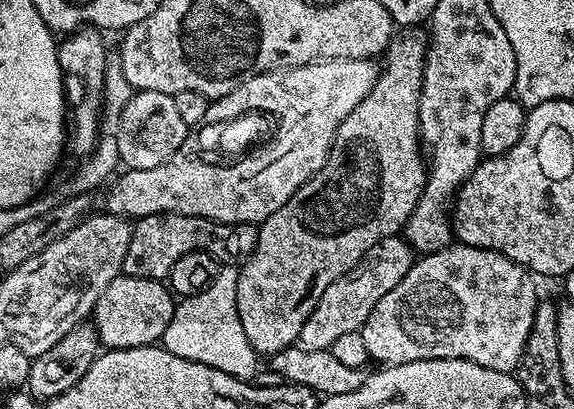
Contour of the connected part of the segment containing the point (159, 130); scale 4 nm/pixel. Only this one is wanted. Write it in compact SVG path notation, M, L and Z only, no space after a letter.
M134 91L118 119L118 146L120 163L126 169L151 170L171 158L186 143L187 126L175 110L173 97L162 92Z

